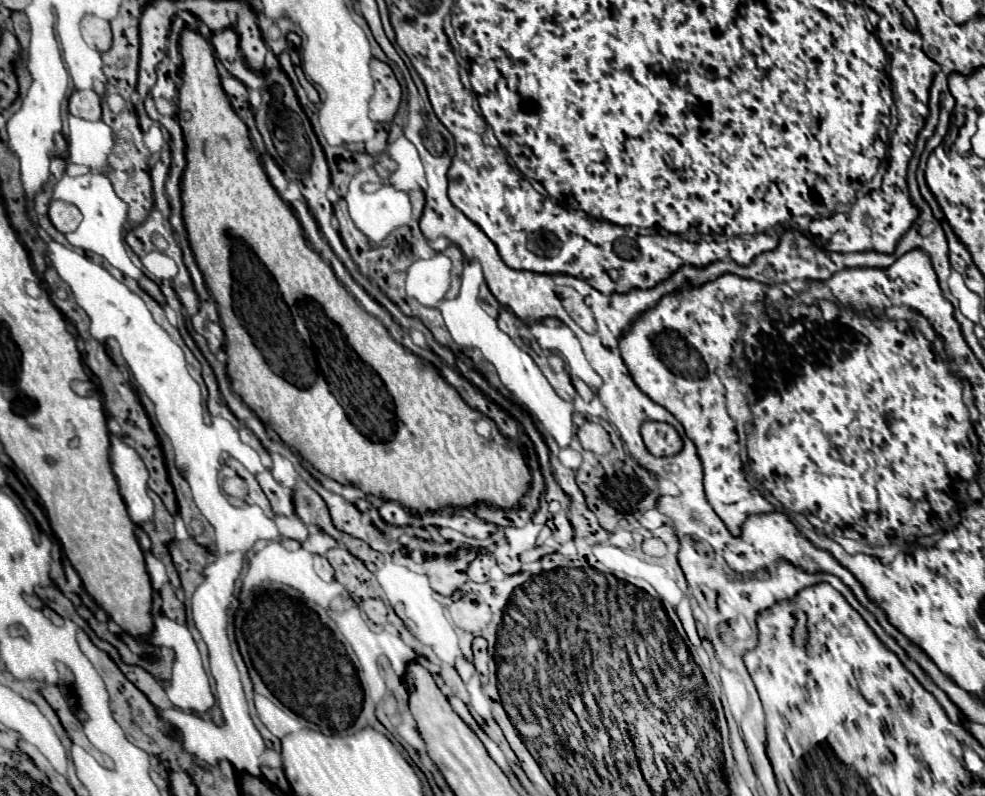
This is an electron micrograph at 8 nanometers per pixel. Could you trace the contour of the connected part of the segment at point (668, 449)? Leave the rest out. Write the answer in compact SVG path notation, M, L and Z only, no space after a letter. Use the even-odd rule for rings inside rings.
M645 422L641 428L643 442L653 456L675 456L683 450L683 438L665 422Z

